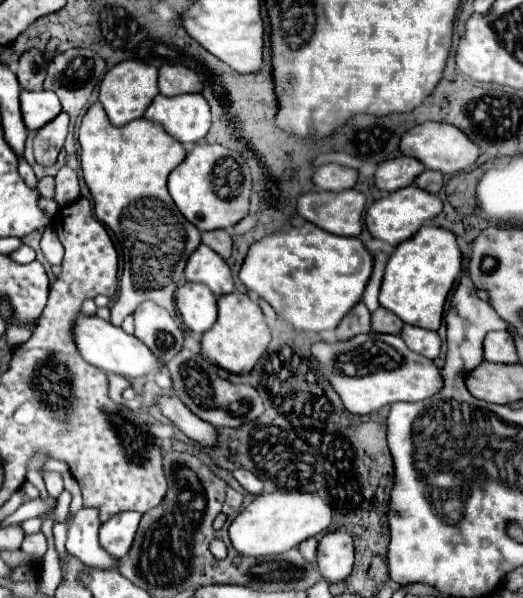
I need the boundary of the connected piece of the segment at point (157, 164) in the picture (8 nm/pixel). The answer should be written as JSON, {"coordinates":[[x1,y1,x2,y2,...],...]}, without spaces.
{"coordinates":[[94,103,82,117,78,141,82,175,94,197,94,213,114,231,124,259,120,295,110,309,110,323,120,327,124,317,146,299,158,301,176,317,174,293,188,255,200,245,200,231,182,217,166,189,170,171,186,157,184,147,160,125,144,117,124,127,114,127,100,103]]}

